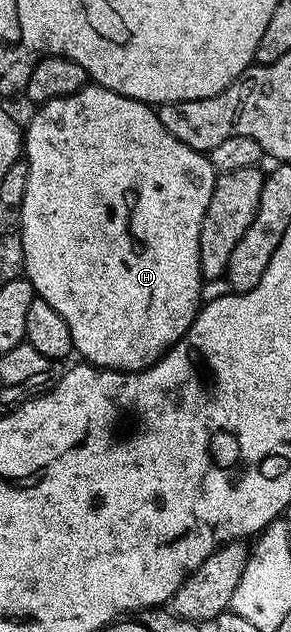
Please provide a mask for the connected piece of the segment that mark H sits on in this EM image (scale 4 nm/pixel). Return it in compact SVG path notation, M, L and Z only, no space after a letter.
M87 85L68 97L60 97L59 99L53 99L41 104L35 111L38 112L31 117L30 124L25 124L24 127L24 158L28 165L28 189L24 193L24 205L22 206L22 244L24 245L25 278L29 279L30 284L34 286L35 296L48 301L48 305L52 305L52 309L56 309L56 313L60 313L60 317L64 317L64 322L66 322L68 330L72 333L74 351L77 354L82 354L81 358L89 363L91 367L104 367L108 371L129 371L131 373L148 369L156 361L160 361L163 355L175 343L181 341L184 333L192 325L192 321L198 316L200 304L203 302L202 284L204 280L202 278L202 270L200 269L200 225L204 225L204 213L208 213L208 200L212 198L212 189L214 188L216 178L214 167L210 164L209 154L184 145L184 141L176 141L176 137L172 137L172 133L168 133L168 129L164 129L164 125L160 125L158 112L151 104L129 99L120 93L108 90L106 87Z

